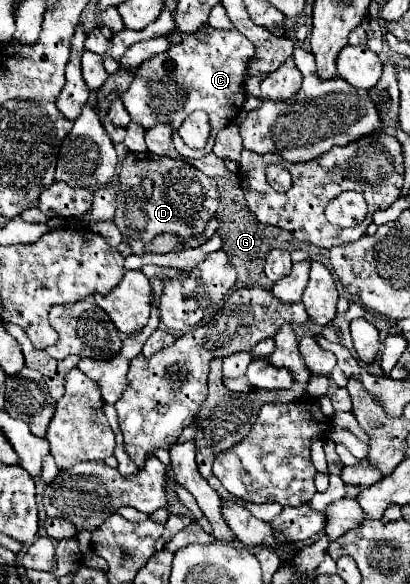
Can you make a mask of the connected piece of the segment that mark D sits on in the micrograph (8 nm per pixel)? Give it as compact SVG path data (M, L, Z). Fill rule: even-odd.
M129 152L123 160L117 186L117 212L113 222L137 256L149 254L147 246L159 234L175 234L179 244L203 234L219 206L217 180L205 176L185 160L173 160L169 156L157 156L151 152ZM141 178L153 180L151 196L145 196Z

